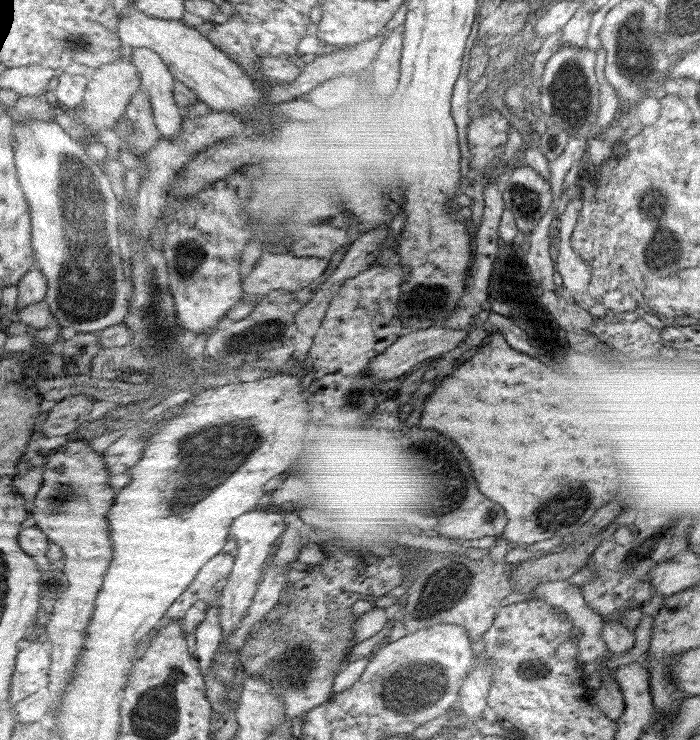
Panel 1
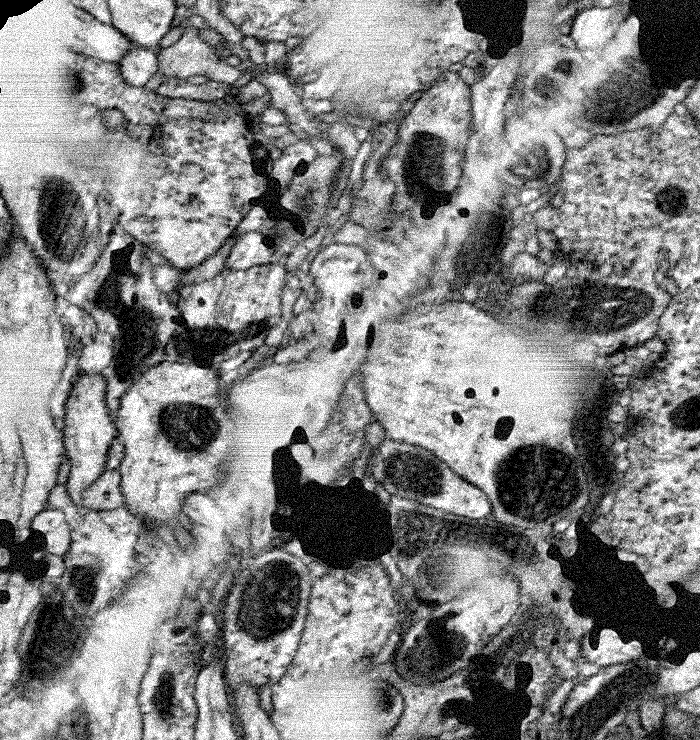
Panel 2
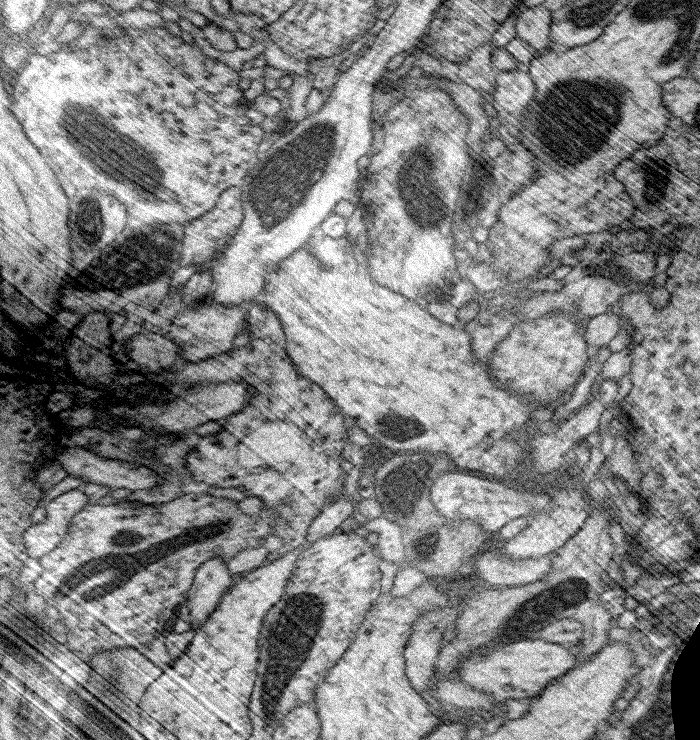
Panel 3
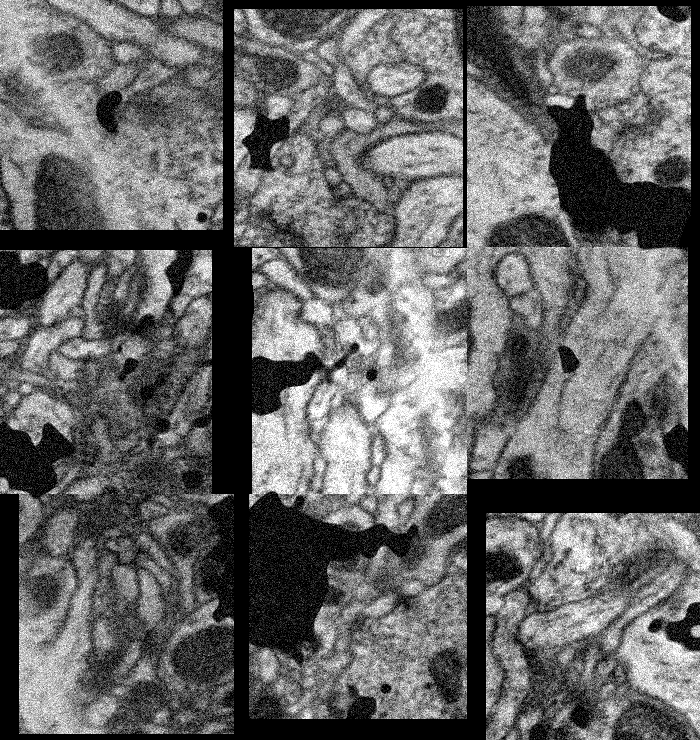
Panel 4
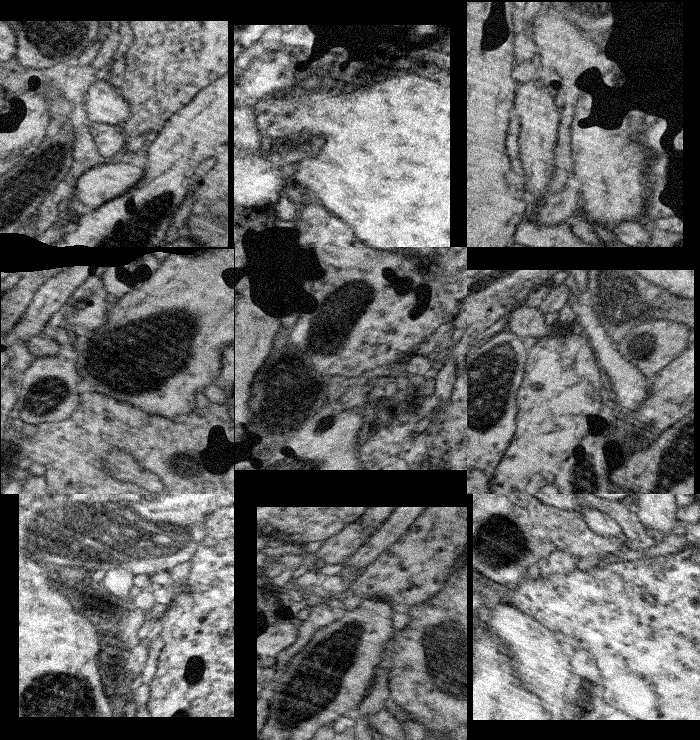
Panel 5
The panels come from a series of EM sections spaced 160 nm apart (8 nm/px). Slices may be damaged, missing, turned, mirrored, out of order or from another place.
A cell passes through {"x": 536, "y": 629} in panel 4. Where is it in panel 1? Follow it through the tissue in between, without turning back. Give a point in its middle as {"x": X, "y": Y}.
{"x": 414, "y": 347}

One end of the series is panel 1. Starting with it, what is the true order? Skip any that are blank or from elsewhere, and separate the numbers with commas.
1, 4, 2, 5, 3

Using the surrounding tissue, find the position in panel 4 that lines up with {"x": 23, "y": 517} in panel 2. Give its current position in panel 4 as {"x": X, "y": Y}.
{"x": 487, "y": 257}

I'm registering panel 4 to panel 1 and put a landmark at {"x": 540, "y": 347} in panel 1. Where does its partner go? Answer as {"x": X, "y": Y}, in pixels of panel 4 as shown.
{"x": 508, "y": 90}

